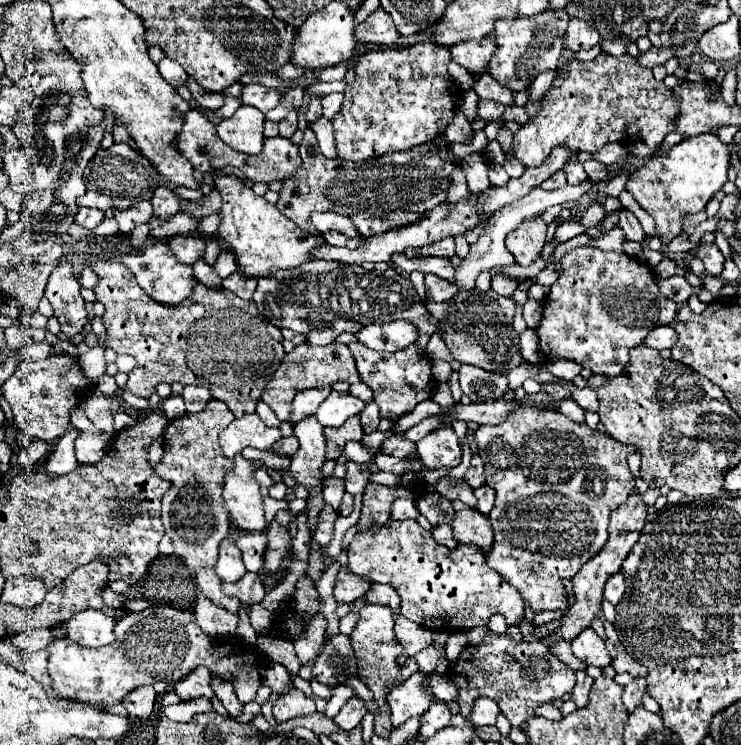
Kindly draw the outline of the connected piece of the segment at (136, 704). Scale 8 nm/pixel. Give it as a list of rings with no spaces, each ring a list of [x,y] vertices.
[[[145,685],[137,687],[135,691],[131,691],[131,695],[127,695],[127,699],[123,699],[123,707],[133,719],[149,717],[153,713],[153,705],[155,705],[155,689]]]

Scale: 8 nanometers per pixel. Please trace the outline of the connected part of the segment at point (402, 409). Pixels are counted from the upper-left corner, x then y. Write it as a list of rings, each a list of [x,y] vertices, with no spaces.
[[[349,343],[347,347],[355,355],[357,371],[363,383],[369,385],[369,389],[373,391],[373,401],[379,405],[381,417],[399,419],[401,415],[413,411],[419,401],[431,399],[433,389],[435,389],[435,379],[431,379],[429,357],[415,353],[415,345],[405,347],[403,351],[395,351],[395,353],[371,351],[363,343]]]

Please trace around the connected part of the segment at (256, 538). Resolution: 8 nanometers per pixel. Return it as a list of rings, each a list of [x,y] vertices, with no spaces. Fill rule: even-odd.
[[[255,531],[255,533],[241,533],[235,541],[235,545],[239,547],[239,551],[243,553],[243,563],[247,567],[247,571],[257,573],[263,561],[263,551],[267,545],[267,537],[263,531]]]

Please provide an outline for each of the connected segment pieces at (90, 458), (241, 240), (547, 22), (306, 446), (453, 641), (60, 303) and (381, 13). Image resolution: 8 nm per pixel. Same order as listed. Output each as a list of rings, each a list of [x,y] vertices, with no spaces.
[[[79,433],[79,437],[75,439],[75,457],[81,465],[97,463],[107,453],[109,443],[111,443],[109,433],[101,433],[101,435]]]
[[[225,175],[215,179],[215,187],[223,197],[223,223],[217,235],[231,247],[237,255],[237,263],[247,277],[269,277],[279,269],[293,269],[301,263],[313,259],[313,249],[325,245],[323,235],[313,235],[299,229],[293,221],[289,221],[275,205],[267,203],[265,197],[257,197],[243,181],[235,175]]]
[[[543,11],[533,17],[519,17],[513,21],[499,19],[495,23],[495,43],[497,53],[491,57],[487,73],[501,85],[511,91],[527,89],[539,73],[557,69],[559,57],[565,49],[565,31],[567,31],[567,13],[561,11]]]
[[[315,415],[301,419],[295,423],[295,437],[299,439],[299,451],[291,457],[291,473],[293,477],[309,487],[309,499],[307,499],[307,517],[309,517],[309,529],[315,529],[317,515],[323,509],[323,497],[321,497],[321,481],[319,481],[319,469],[325,463],[325,433],[323,425],[315,419]]]
[[[451,633],[447,641],[447,657],[459,657],[461,651],[467,647],[467,637],[463,633]]]
[[[61,259],[45,287],[45,297],[55,309],[55,317],[61,323],[61,331],[65,335],[77,335],[81,327],[87,323],[87,311],[85,301],[79,293],[81,285],[77,283],[73,275],[71,263]]]
[[[377,7],[357,29],[359,43],[373,43],[373,45],[393,45],[399,41],[399,33],[395,31],[391,15],[383,7]]]

